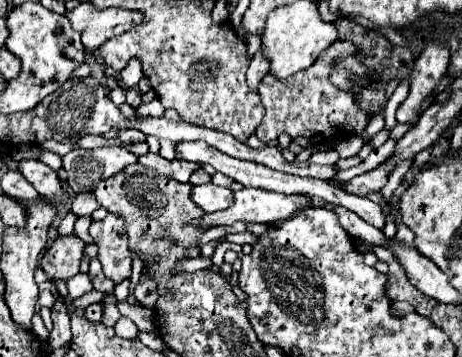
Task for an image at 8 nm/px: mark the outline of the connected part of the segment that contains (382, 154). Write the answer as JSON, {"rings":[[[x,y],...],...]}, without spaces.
{"rings":[[[389,138],[382,146],[372,151],[362,164],[346,169],[346,171],[340,171],[340,173],[336,175],[336,179],[340,179],[340,181],[350,181],[352,177],[376,168],[389,158],[394,152],[395,146],[396,143],[392,143],[392,139]]]}

